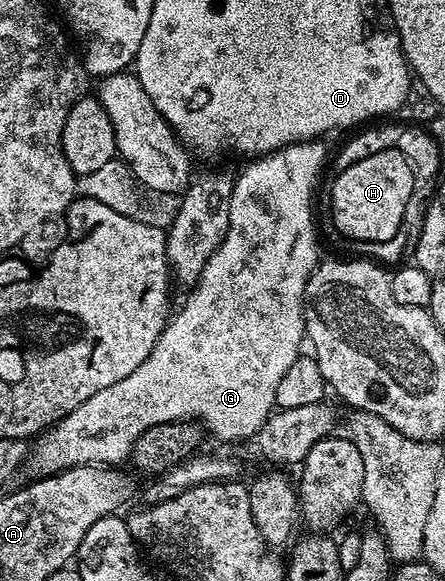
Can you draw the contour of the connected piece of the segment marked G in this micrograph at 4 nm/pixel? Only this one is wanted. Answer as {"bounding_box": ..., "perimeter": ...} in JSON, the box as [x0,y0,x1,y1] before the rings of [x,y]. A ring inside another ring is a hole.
{"bounding_box":[28,139,328,475],"perimeter":[[[315,139],[313,141],[299,141],[296,145],[285,145],[282,149],[278,149],[274,153],[267,153],[264,157],[253,158],[253,160],[249,162],[250,166],[248,166],[242,174],[240,172],[237,174],[234,183],[234,190],[230,196],[230,222],[228,223],[228,231],[224,235],[224,239],[220,243],[220,247],[212,255],[212,259],[208,259],[208,263],[204,267],[204,271],[200,275],[197,285],[193,286],[193,288],[189,290],[190,298],[183,303],[182,310],[180,310],[175,317],[173,314],[173,316],[167,320],[166,327],[162,330],[162,334],[159,335],[158,342],[152,347],[152,351],[148,355],[148,359],[144,359],[144,363],[140,363],[140,367],[136,367],[136,371],[132,371],[132,375],[128,375],[128,379],[120,379],[120,383],[116,383],[112,387],[104,387],[104,391],[96,391],[96,395],[92,395],[92,399],[84,399],[84,403],[80,403],[80,407],[76,407],[76,411],[72,411],[69,413],[69,415],[67,415],[67,417],[60,419],[55,425],[50,426],[49,429],[45,430],[44,435],[39,436],[37,440],[33,442],[35,445],[32,445],[32,448],[29,450],[28,465],[30,461],[31,467],[38,472],[35,474],[53,475],[55,473],[62,473],[64,470],[71,469],[77,465],[101,465],[103,467],[117,466],[117,461],[125,462],[127,458],[129,458],[130,451],[133,449],[136,439],[138,436],[140,436],[140,434],[142,434],[144,431],[148,431],[152,427],[163,425],[169,421],[192,421],[195,423],[200,423],[203,430],[205,430],[209,436],[211,433],[211,435],[214,436],[218,441],[235,441],[235,443],[241,443],[245,441],[247,437],[252,436],[252,434],[254,434],[256,431],[260,431],[262,424],[264,424],[268,418],[270,418],[271,413],[275,412],[276,406],[274,400],[276,399],[276,386],[280,384],[280,379],[284,379],[285,373],[288,372],[288,367],[292,367],[292,363],[296,363],[296,359],[303,352],[302,341],[304,345],[304,338],[306,337],[306,318],[304,316],[306,284],[310,282],[310,276],[313,275],[314,270],[317,269],[320,264],[320,256],[318,257],[318,237],[316,234],[314,234],[314,209],[312,206],[310,206],[310,200],[312,200],[314,197],[314,188],[317,187],[318,176],[320,176],[322,173],[322,164],[324,164],[325,161],[327,164],[328,161],[328,153],[326,157],[326,149],[324,146],[322,146],[322,144],[323,142],[321,140]]]}

